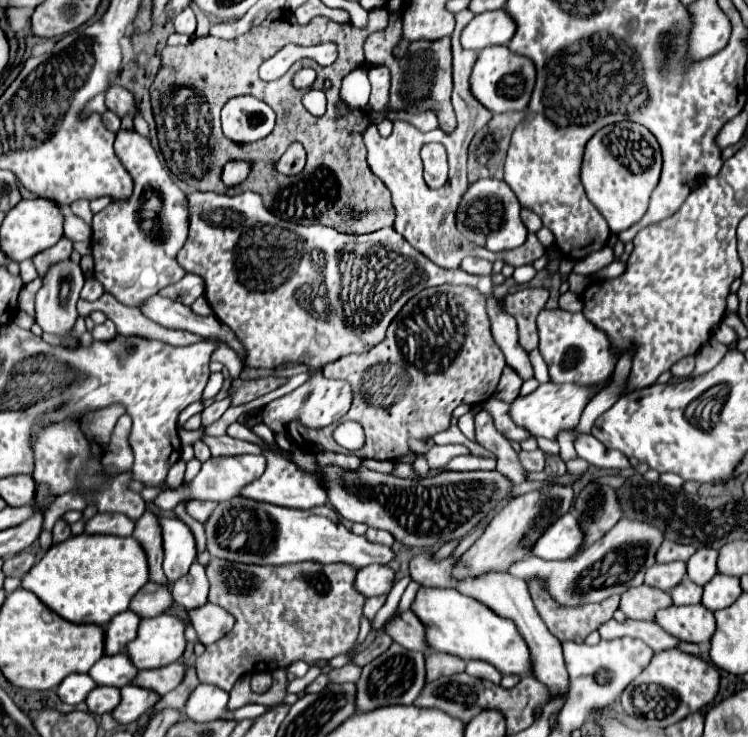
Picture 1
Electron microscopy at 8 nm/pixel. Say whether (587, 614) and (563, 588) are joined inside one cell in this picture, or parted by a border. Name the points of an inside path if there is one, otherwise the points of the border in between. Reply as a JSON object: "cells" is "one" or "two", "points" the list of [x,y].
{"cells":"two","points":[[537,580],[541,580],[545,584],[545,588],[548,588],[551,598],[561,606],[575,607],[583,604],[599,603],[609,597]]}

